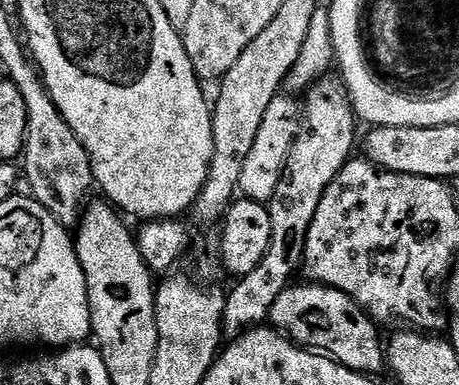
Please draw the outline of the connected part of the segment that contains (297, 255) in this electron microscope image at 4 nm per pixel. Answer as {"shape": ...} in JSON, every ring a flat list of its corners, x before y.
{"shape":[[322,78,315,81,306,93,307,104,305,100,305,115,301,120,299,136,295,139,295,145,291,147,291,153,287,159,287,170,269,201,271,209,271,237,269,238,269,250,265,258,247,276,238,277,235,289,225,296,225,310,223,311,223,331,228,337,234,338,243,335,248,328,258,328,268,323,273,302,277,302,277,297,292,287,297,273,300,271,305,254,305,246,309,238,309,226,313,226,313,214,317,214,317,206,321,206,321,198,325,190,337,178,337,174,352,159,354,150,357,148,357,136,355,140,355,124,357,117,355,110,351,106,351,100,347,97,347,90,343,86,342,79]]}

